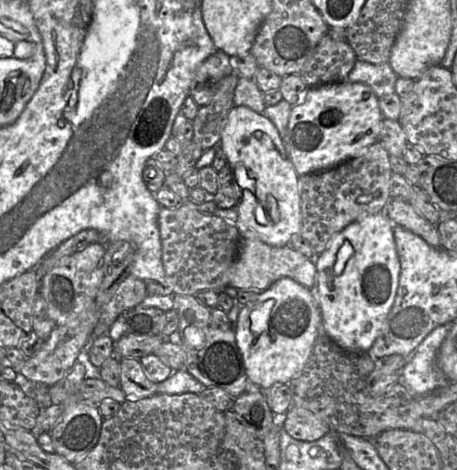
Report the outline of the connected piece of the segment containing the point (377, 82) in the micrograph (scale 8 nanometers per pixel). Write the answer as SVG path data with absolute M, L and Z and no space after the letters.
M357 60L348 75L349 82L359 82L368 85L374 94L381 98L395 93L395 83L398 76L388 63L371 64Z

